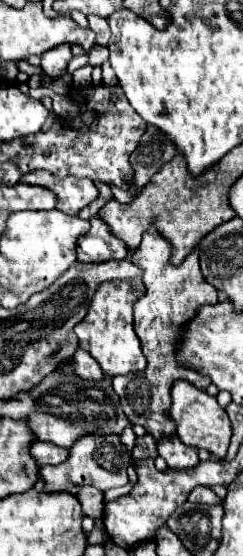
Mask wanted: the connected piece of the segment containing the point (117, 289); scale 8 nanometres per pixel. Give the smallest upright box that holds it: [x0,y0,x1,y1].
[74,278,146,378]

